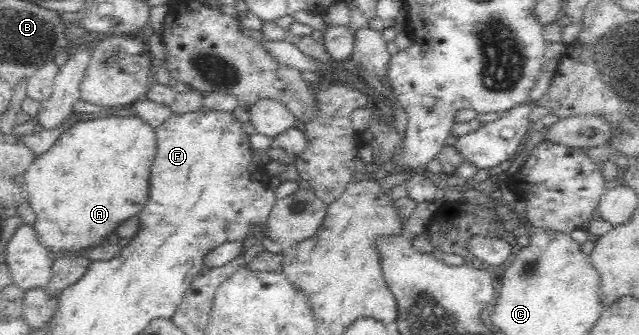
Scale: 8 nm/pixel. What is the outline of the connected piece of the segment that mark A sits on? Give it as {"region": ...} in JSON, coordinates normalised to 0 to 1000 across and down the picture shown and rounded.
{"region":[[[216,346],[149,352],[116,367],[85,436],[58,466],[36,531],[41,600],[53,630],[55,713],[83,764],[135,767],[135,752],[169,722],[182,681],[222,633],[235,597],[235,507],[246,445],[243,385]]]}

